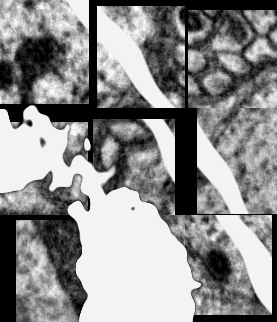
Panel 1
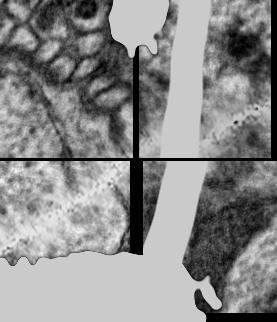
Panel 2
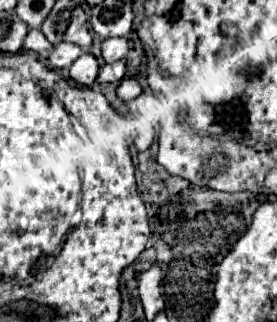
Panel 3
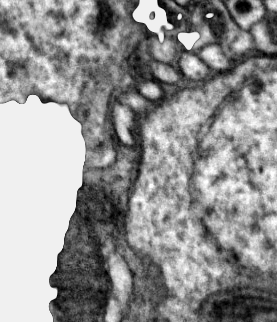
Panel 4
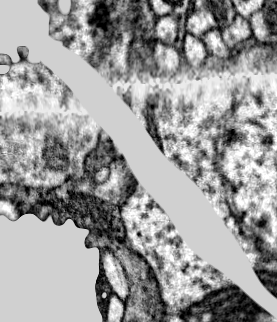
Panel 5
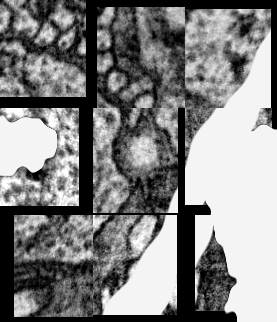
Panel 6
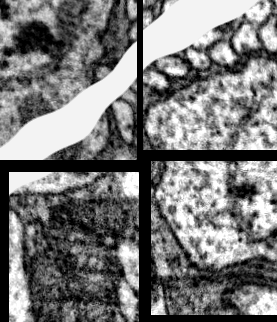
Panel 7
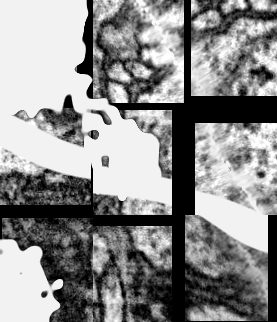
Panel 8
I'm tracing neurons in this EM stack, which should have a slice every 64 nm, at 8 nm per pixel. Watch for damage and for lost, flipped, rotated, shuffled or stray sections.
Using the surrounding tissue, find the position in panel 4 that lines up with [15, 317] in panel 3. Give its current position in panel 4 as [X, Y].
[256, 314]

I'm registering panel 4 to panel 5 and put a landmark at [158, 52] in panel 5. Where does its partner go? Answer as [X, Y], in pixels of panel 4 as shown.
[152, 66]

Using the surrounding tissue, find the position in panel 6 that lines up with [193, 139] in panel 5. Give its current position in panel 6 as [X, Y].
[71, 132]

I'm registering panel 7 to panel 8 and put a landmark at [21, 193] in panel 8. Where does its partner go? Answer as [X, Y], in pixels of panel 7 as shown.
[40, 199]

